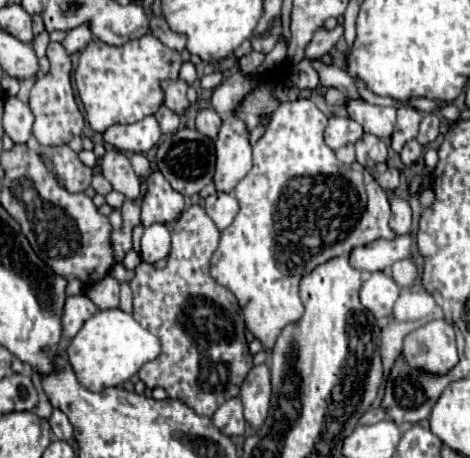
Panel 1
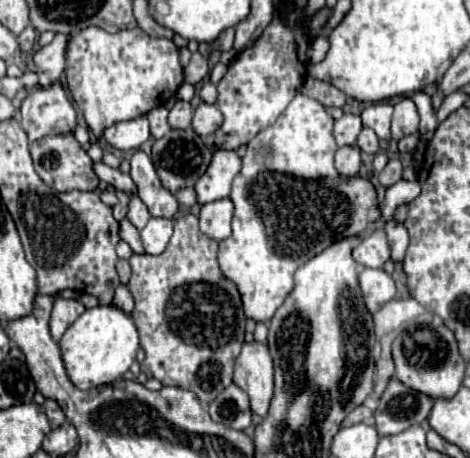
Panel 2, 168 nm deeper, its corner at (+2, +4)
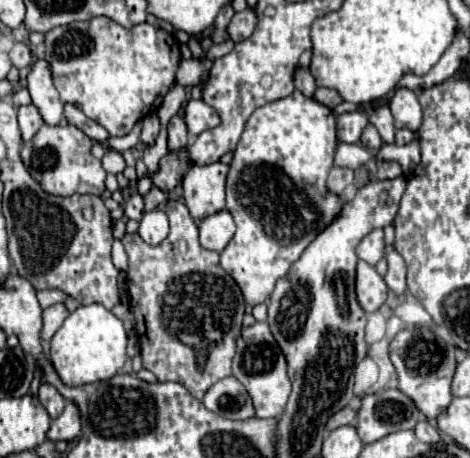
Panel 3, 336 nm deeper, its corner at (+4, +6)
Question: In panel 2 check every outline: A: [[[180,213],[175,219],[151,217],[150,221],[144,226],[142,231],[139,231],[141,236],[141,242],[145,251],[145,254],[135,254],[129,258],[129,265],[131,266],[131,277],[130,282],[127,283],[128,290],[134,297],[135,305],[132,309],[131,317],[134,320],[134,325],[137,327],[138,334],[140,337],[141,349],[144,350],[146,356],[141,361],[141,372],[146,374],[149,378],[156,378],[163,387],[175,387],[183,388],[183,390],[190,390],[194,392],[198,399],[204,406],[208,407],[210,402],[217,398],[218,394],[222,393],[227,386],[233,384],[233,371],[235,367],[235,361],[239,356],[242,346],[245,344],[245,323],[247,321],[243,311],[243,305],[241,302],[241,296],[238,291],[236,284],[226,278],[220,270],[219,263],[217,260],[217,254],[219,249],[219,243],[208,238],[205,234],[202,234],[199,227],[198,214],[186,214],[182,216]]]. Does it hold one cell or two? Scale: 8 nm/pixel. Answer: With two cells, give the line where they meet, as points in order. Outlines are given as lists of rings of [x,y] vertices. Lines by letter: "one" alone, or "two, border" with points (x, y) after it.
A: two, border (173, 219), (172, 232), (165, 248), (160, 253), (145, 253)

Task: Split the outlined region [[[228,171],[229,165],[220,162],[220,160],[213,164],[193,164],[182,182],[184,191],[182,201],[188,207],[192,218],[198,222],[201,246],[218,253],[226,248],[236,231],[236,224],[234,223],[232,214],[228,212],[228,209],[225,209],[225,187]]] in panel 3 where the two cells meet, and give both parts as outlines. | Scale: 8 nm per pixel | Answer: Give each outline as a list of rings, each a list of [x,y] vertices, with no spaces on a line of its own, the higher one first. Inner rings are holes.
[[[224,162],[193,164],[184,176],[182,201],[195,221],[226,207],[226,181],[229,165]]]
[[[228,209],[202,218],[197,225],[201,246],[218,253],[226,248],[236,231],[236,224]]]

